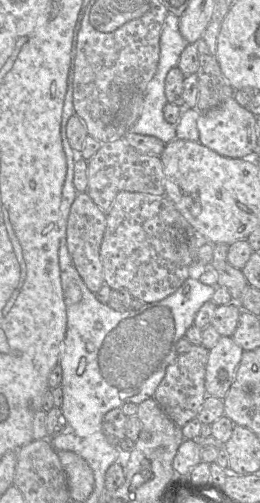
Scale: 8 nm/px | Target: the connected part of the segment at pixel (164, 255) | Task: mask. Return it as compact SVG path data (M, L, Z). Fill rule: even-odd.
M119 192L107 214L100 248L104 283L112 290L126 288L134 298L150 303L173 294L189 277L198 279L187 227L166 196Z

